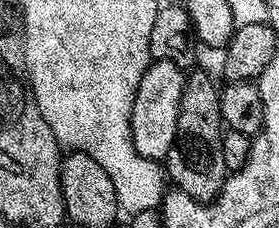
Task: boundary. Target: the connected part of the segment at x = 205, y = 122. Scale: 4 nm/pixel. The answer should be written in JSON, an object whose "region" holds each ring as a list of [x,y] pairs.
{"region":[[[194,71],[186,75],[184,93],[180,97],[180,113],[176,117],[176,137],[164,160],[164,170],[169,182],[193,199],[213,199],[228,174],[222,148],[224,124],[220,109],[221,96],[219,84],[214,84],[208,72]]]}

